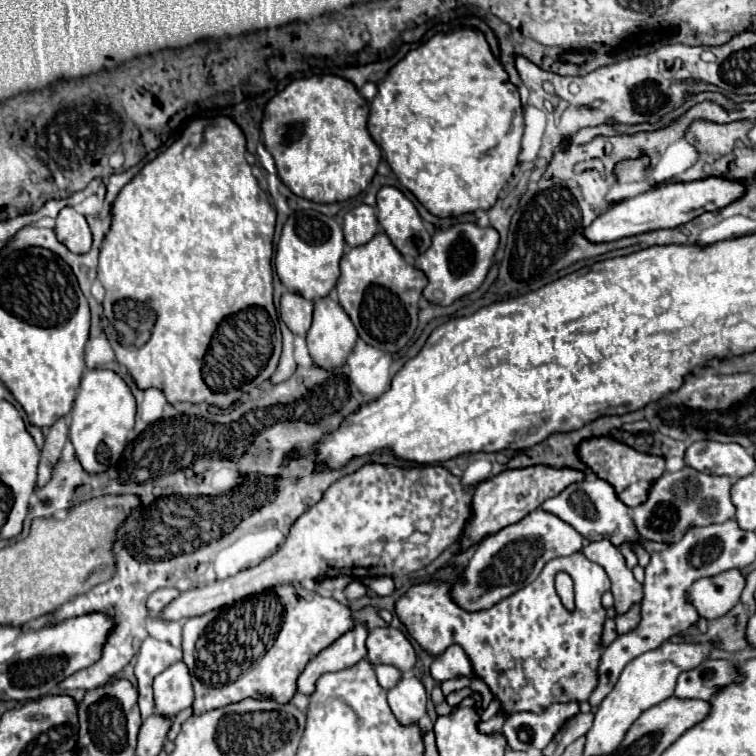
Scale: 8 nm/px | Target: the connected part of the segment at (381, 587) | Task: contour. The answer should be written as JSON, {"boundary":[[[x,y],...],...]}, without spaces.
{"boundary":[[[375,577],[375,579],[363,579],[363,581],[367,583],[367,587],[369,587],[371,593],[381,595],[381,597],[391,595],[395,591],[395,583],[393,583],[391,577]]]}

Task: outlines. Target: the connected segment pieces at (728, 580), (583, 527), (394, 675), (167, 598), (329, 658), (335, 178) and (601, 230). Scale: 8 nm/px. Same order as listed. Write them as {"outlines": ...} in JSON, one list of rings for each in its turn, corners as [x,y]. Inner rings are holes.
{"outlines":[[[[729,569],[717,577],[701,579],[689,589],[689,599],[705,619],[717,619],[729,613],[737,603],[745,587],[745,575],[739,569]]],[[[591,477],[581,483],[573,483],[567,489],[563,489],[559,495],[547,499],[541,509],[557,515],[571,527],[575,527],[583,537],[589,541],[599,541],[599,539],[609,539],[615,547],[621,547],[623,543],[631,543],[631,547],[641,547],[643,537],[635,527],[635,521],[631,517],[631,507],[627,507],[615,487],[603,479]]],[[[377,665],[375,667],[375,673],[377,673],[377,681],[379,681],[379,685],[383,687],[383,689],[393,689],[399,681],[401,681],[401,677],[403,677],[403,673],[399,671],[399,669],[395,669],[395,667],[391,667],[391,665]]],[[[167,587],[167,589],[157,589],[151,597],[149,597],[149,601],[147,601],[147,607],[149,607],[149,613],[155,617],[155,615],[159,615],[163,609],[165,609],[165,605],[169,605],[173,599],[177,599],[179,597],[179,591],[177,589],[173,589],[173,587]]],[[[355,625],[355,629],[351,629],[349,633],[345,633],[343,637],[339,637],[333,645],[329,645],[327,649],[323,649],[305,667],[305,671],[299,675],[297,691],[305,693],[305,695],[313,695],[315,693],[315,683],[317,683],[317,679],[321,675],[331,673],[331,671],[349,669],[357,661],[365,659],[365,655],[367,655],[365,639],[367,639],[365,627],[363,625]]],[[[335,75],[323,77],[309,77],[291,81],[283,91],[279,91],[265,107],[263,123],[261,123],[261,137],[265,149],[273,155],[277,173],[281,181],[303,199],[313,203],[339,203],[347,201],[367,189],[373,175],[377,173],[377,165],[381,161],[381,149],[373,141],[367,131],[369,119],[369,105],[359,95],[355,85],[347,79]]],[[[705,177],[705,179],[689,181],[689,183],[681,183],[681,181],[667,183],[647,193],[641,193],[633,199],[615,203],[613,207],[609,207],[609,211],[597,217],[597,221],[593,221],[589,229],[585,229],[585,237],[589,237],[589,241],[593,243],[603,243],[603,241],[615,241],[621,237],[639,235],[653,229],[679,227],[707,211],[719,211],[731,205],[733,201],[741,199],[743,195],[745,195],[745,185],[737,179],[727,179],[727,177]]]]}

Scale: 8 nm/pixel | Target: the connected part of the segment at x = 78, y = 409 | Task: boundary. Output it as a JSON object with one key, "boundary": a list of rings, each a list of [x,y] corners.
{"boundary":[[[91,369],[83,373],[75,407],[71,411],[69,441],[73,443],[77,459],[87,473],[105,473],[121,459],[127,445],[127,433],[135,427],[135,413],[135,399],[117,373],[109,369]]]}

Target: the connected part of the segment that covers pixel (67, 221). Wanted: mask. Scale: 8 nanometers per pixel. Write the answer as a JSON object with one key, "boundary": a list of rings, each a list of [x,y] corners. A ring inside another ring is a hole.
{"boundary":[[[65,207],[57,215],[57,227],[55,227],[57,239],[73,253],[89,253],[91,249],[91,231],[81,213],[77,213],[73,207]]]}

